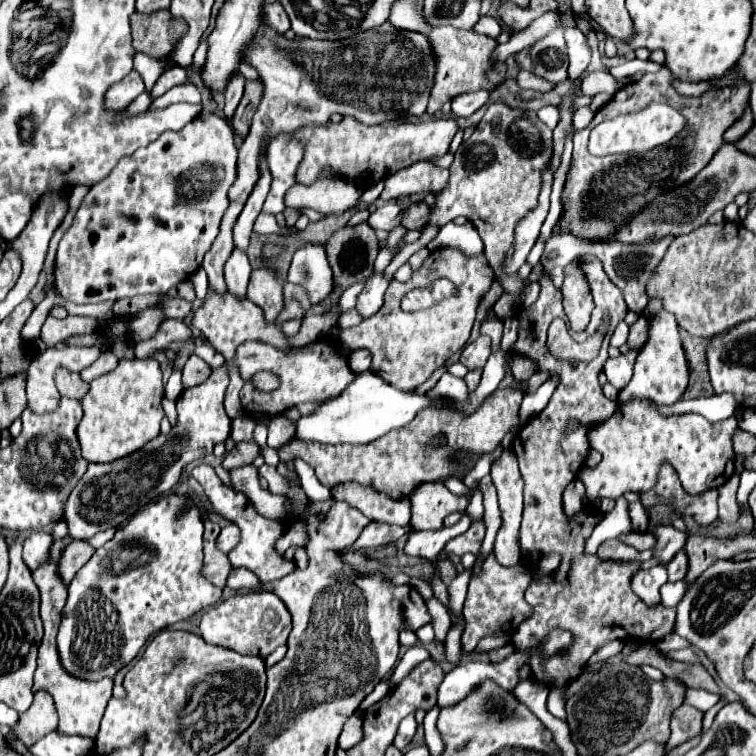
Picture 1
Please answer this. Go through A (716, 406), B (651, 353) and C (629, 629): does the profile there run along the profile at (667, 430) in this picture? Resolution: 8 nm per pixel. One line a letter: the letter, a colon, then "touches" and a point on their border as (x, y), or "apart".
A: touches (691, 412)
B: touches (639, 399)
C: touches (600, 424)

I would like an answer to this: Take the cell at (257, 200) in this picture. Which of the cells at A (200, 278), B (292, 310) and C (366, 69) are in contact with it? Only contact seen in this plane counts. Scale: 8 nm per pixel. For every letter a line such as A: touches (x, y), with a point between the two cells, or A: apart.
A: apart
B: apart
C: touches (246, 201)

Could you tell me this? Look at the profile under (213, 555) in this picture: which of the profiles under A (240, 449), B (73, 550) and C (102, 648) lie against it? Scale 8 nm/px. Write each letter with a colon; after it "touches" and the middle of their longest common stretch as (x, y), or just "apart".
A: apart
B: apart
C: touches (203, 560)

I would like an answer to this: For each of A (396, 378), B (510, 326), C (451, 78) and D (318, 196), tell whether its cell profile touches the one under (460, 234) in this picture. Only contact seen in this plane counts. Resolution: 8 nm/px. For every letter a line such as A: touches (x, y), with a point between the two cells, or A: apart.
A: touches (459, 251)
B: apart
C: apart
D: apart

